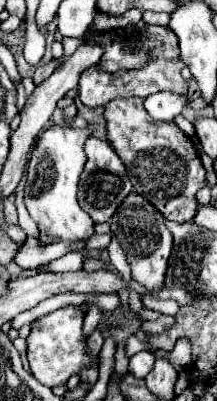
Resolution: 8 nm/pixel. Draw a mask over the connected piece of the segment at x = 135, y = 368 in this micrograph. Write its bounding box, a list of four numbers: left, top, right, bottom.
[129,350,155,378]

